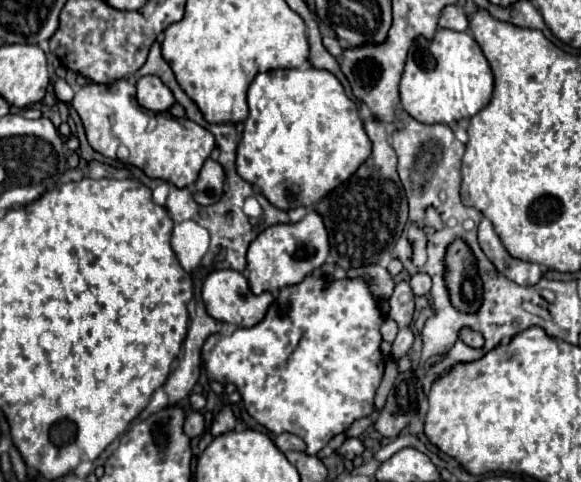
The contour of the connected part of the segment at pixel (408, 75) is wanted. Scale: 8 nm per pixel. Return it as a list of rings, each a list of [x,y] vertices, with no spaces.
[[[439,28],[433,40],[417,38],[399,84],[401,106],[423,124],[457,124],[483,110],[493,92],[493,74],[479,44],[469,32]]]

